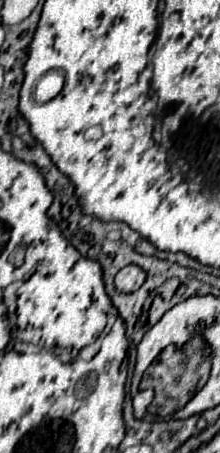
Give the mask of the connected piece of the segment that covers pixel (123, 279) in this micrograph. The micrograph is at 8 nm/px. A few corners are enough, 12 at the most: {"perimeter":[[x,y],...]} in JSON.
{"perimeter":[[124,266],[114,284],[120,292],[134,292],[144,284],[140,266]]}

